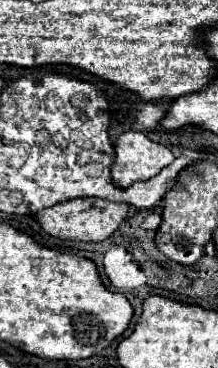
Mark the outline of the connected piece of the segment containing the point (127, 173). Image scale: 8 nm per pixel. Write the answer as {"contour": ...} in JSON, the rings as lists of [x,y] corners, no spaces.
{"contour":[[[125,131],[115,143],[113,181],[119,187],[155,177],[163,167],[173,163],[175,155],[161,143],[149,139],[141,131]]]}

